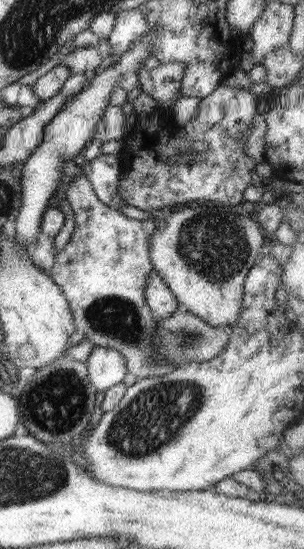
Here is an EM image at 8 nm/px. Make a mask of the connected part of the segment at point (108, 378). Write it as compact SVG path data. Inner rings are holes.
M95 346L86 360L89 381L97 391L107 391L124 381L128 374L127 360L111 347Z

